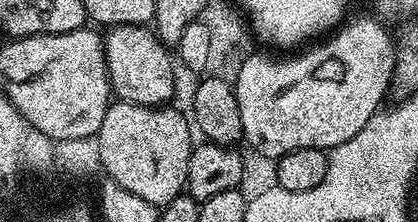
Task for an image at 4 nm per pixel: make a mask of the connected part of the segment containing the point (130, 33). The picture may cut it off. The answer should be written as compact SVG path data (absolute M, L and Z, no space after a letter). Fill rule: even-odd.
M118 25L107 30L104 37L104 54L106 55L106 67L108 78L112 84L113 94L121 101L129 101L135 105L149 107L164 107L176 93L176 69L172 66L174 57L170 54L169 46L157 37L151 28L142 25Z

